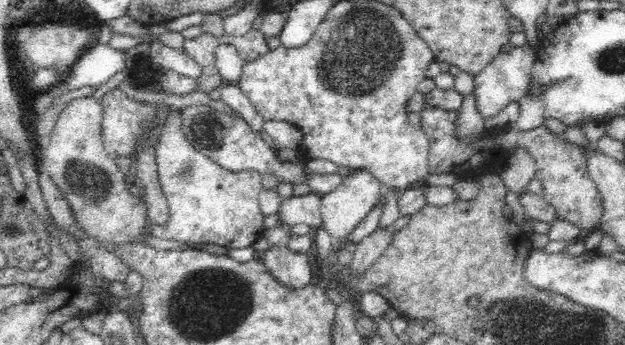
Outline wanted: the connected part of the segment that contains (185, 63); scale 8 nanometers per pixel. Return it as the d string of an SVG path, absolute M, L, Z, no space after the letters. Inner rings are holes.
M160 40L153 41L150 44L148 58L161 67L171 69L180 75L192 79L201 76L202 67L193 58L189 58L188 54L179 48L165 46Z

